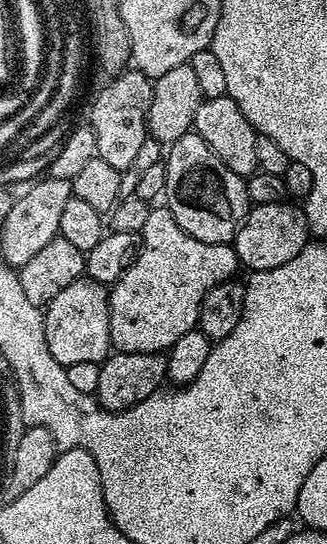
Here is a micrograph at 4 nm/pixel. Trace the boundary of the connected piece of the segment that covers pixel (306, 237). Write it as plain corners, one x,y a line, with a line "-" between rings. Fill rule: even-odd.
290,200
273,202
272,204
253,205
246,219
240,224
232,243
238,253
238,261
247,271
280,268
280,264
288,264
292,256
300,256
300,252
311,241
310,225
306,219
305,209
294,206

